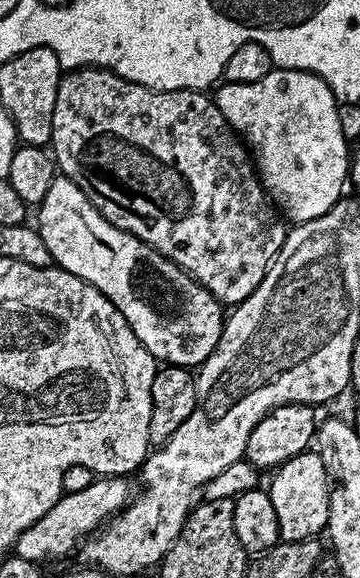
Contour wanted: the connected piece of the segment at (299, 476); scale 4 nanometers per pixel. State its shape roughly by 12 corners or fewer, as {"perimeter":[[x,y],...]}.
{"perimeter":[[309,449],[275,468],[283,542],[328,526],[328,474]]}

